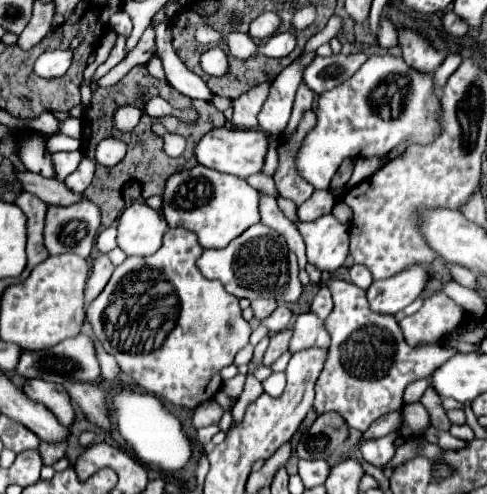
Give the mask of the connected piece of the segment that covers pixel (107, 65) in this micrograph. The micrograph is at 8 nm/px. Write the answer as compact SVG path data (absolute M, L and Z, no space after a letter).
M117 34L117 40L115 40L115 46L111 48L111 54L109 54L109 58L95 70L95 74L93 74L93 78L91 78L91 82L97 82L101 76L105 76L113 66L117 66L121 60L125 58L125 36L121 36L121 34Z

